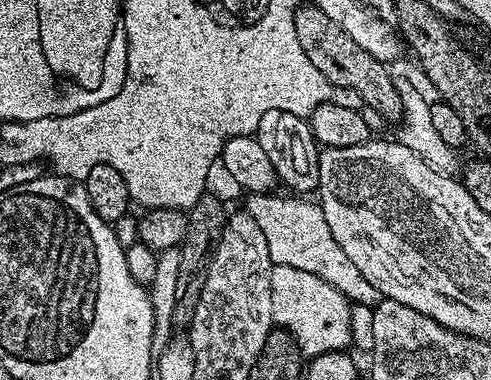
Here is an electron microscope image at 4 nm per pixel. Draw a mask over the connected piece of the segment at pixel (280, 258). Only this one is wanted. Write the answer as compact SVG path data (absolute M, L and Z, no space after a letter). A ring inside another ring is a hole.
M255 193L246 199L248 201L245 211L257 221L264 233L274 266L289 265L307 273L315 273L323 281L343 292L352 304L377 307L382 299L381 294L352 264L347 253L339 248L339 243L332 236L326 217L318 206L311 207L299 201L279 197L277 193Z

